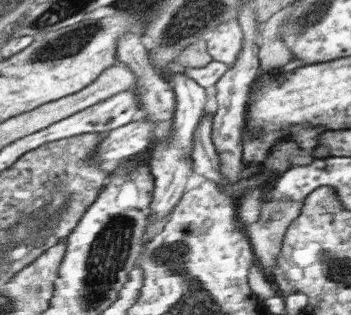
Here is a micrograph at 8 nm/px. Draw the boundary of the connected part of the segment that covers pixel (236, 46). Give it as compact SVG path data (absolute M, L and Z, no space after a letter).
M227 22L213 32L213 36L207 42L207 52L217 62L221 62L221 56L223 56L223 64L235 64L243 48L241 40L243 40L241 28L235 22Z

